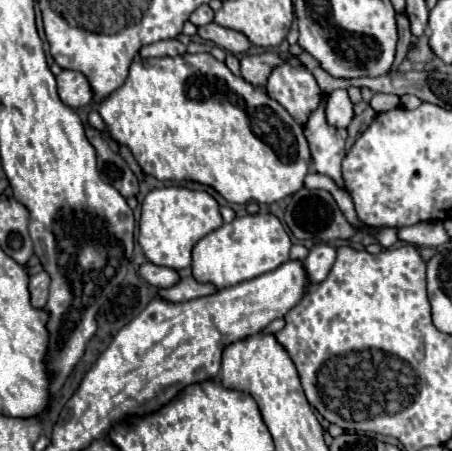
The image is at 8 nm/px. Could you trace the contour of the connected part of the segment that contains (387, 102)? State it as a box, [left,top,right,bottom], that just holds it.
[370,94,400,112]

